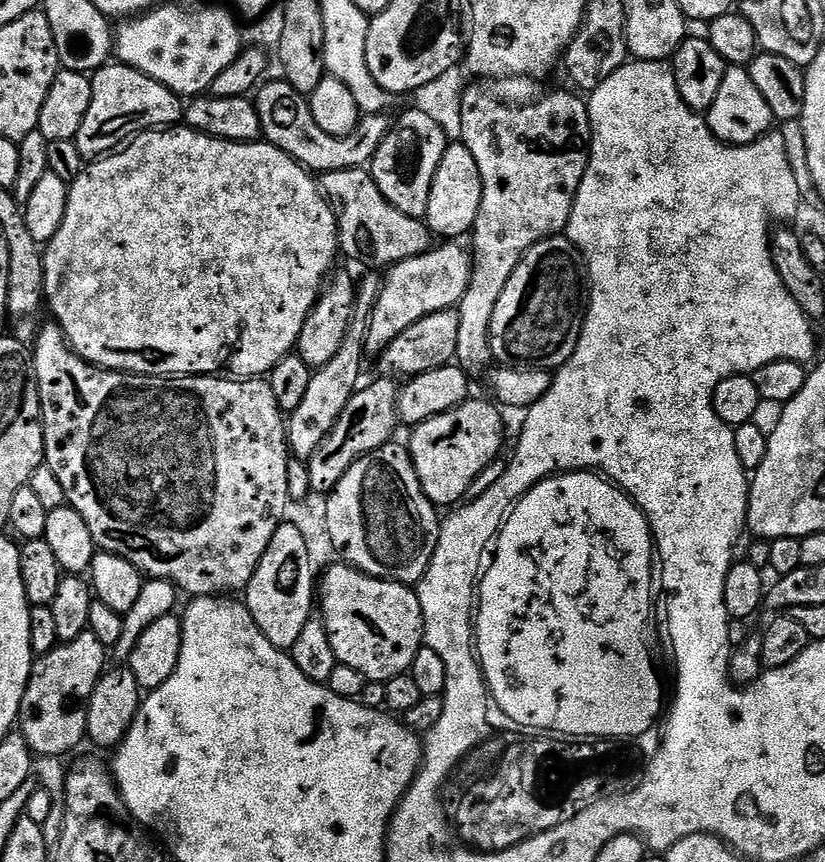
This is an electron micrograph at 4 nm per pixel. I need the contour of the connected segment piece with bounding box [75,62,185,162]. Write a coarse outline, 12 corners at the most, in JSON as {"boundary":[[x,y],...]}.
{"boundary":[[130,66],[91,73],[85,161],[183,121],[181,97]]}

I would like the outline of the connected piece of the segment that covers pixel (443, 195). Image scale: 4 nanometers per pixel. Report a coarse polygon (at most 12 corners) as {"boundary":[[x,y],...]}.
{"boundary":[[463,142],[449,143],[430,186],[436,238],[467,237],[482,178]]}

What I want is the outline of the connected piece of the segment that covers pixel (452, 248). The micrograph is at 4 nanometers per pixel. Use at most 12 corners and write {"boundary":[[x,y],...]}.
{"boundary":[[444,242],[391,265],[368,319],[379,357],[414,322],[456,308],[467,247]]}

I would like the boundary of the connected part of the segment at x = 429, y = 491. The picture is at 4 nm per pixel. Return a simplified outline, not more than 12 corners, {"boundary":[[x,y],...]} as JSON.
{"boundary":[[469,398],[411,429],[431,504],[459,505],[501,455],[501,409]]}

